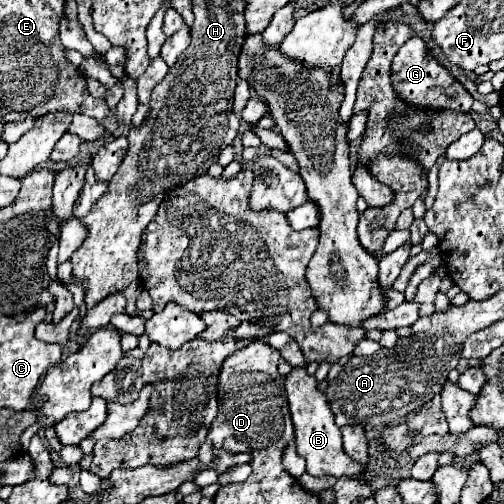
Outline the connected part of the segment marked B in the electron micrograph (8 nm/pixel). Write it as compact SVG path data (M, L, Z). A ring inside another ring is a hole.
M294 366L292 372L284 378L286 384L286 394L288 394L288 404L292 412L292 422L294 422L294 432L296 432L296 446L298 454L304 456L306 460L306 472L310 476L322 476L322 474L332 474L332 476L348 476L356 478L360 472L366 470L364 464L358 464L350 460L350 456L344 454L342 450L342 434L340 428L334 422L334 414L330 410L328 398L324 392L316 388L316 378L306 372L306 368Z

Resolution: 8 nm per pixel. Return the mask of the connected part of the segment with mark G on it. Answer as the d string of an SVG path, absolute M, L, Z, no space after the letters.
M414 36L406 44L402 44L398 54L394 56L392 84L394 84L396 92L400 92L400 96L408 98L410 104L418 104L418 106L426 106L426 108L452 108L458 112L470 112L472 102L474 102L470 92L450 74L450 70L446 70L432 56L428 44L418 36Z

